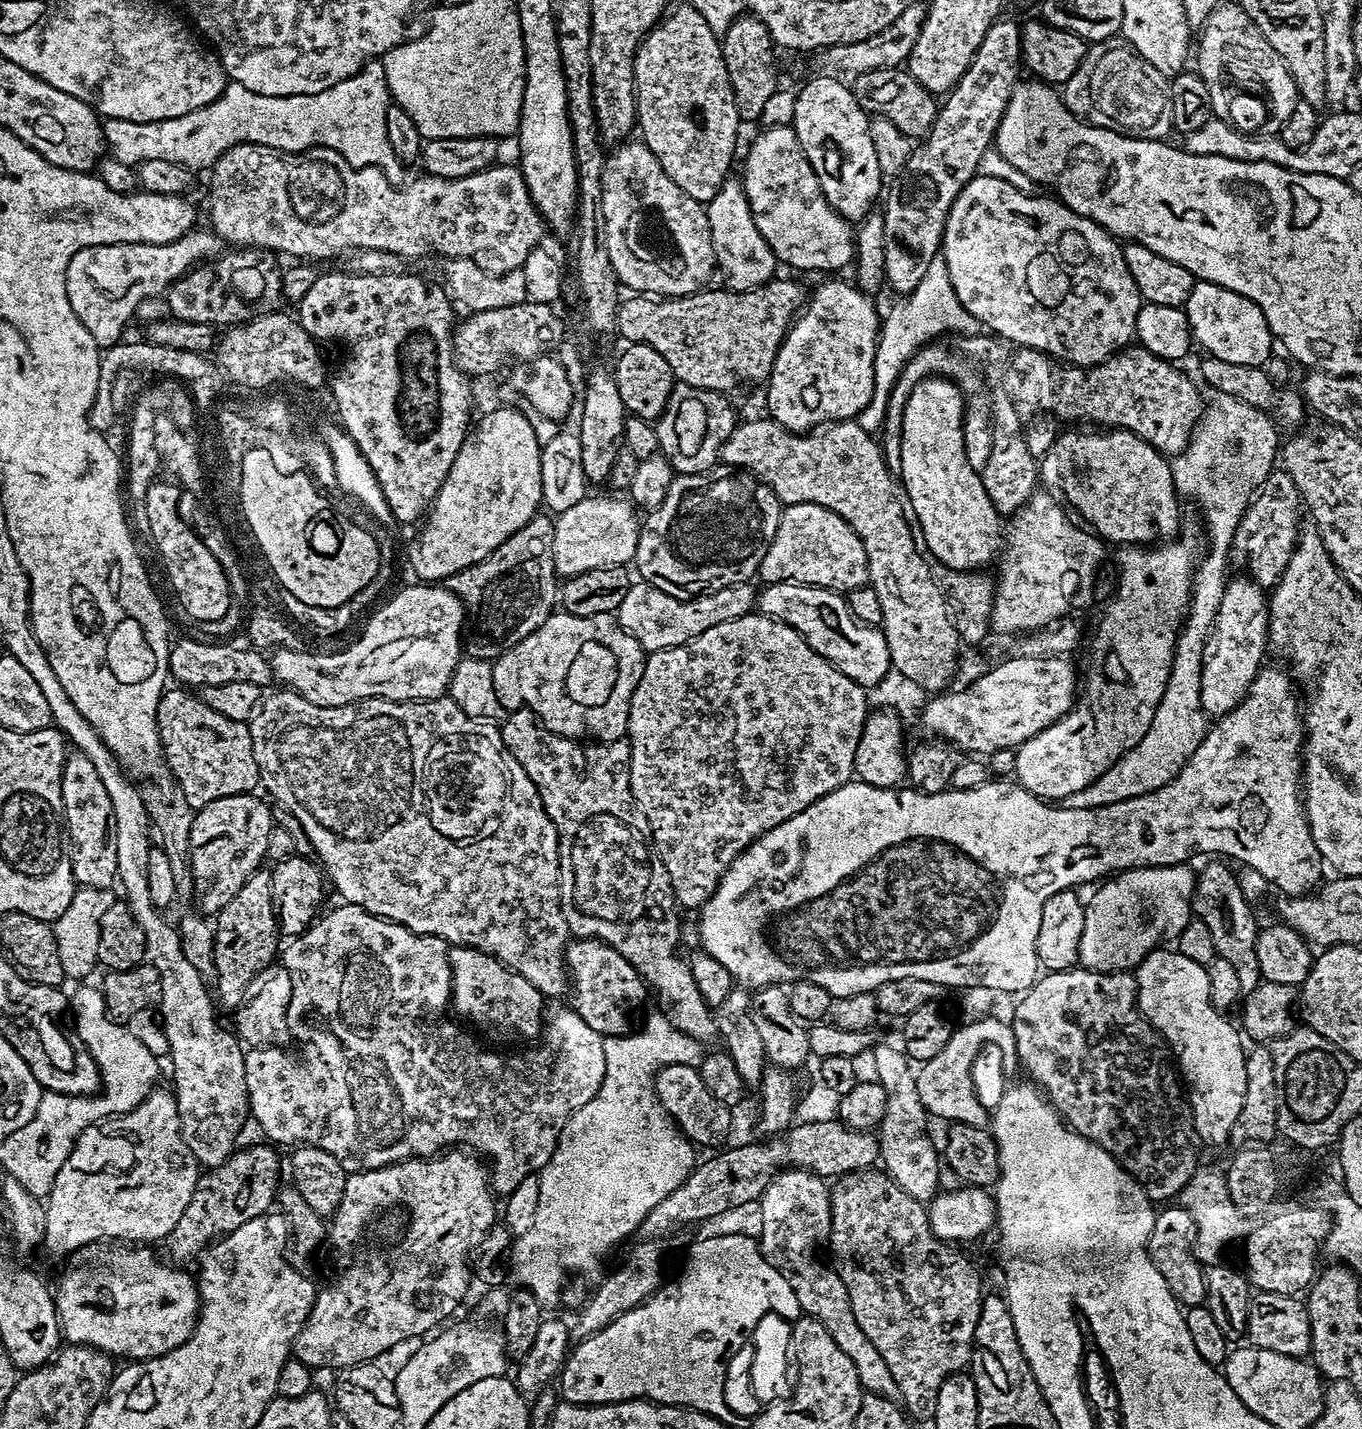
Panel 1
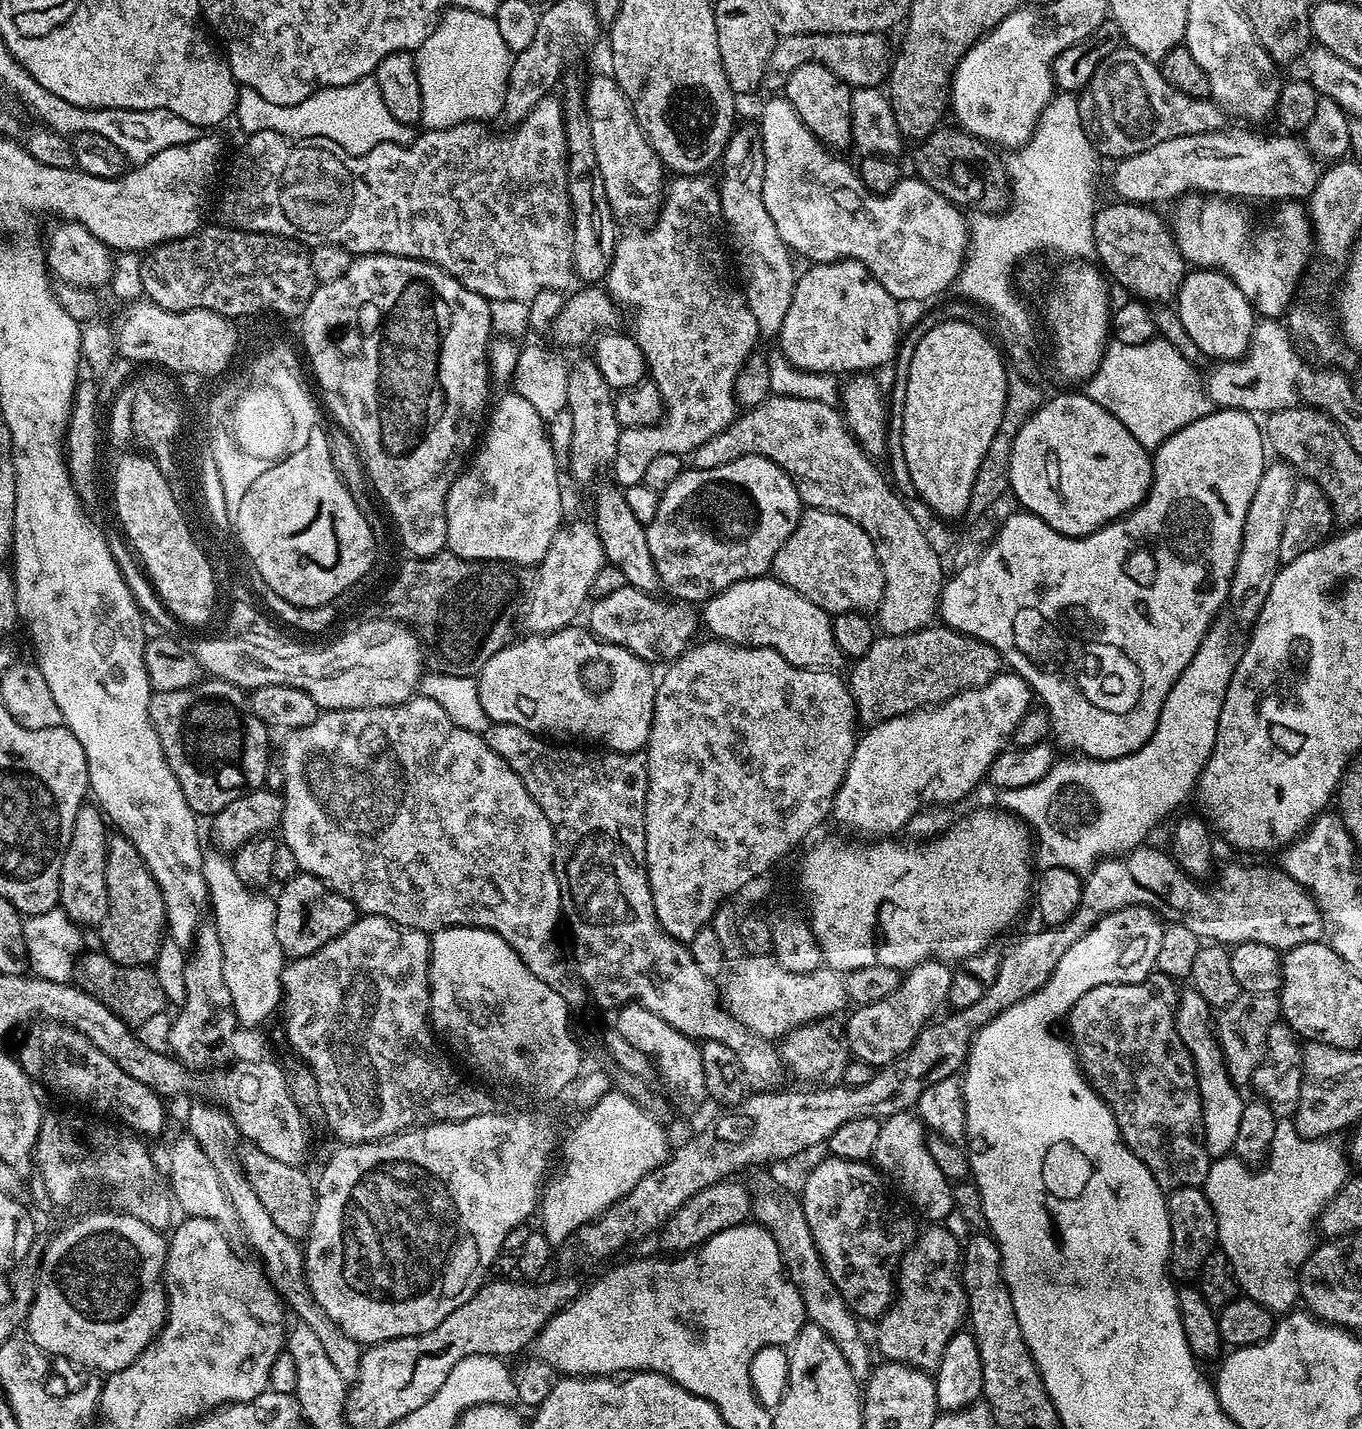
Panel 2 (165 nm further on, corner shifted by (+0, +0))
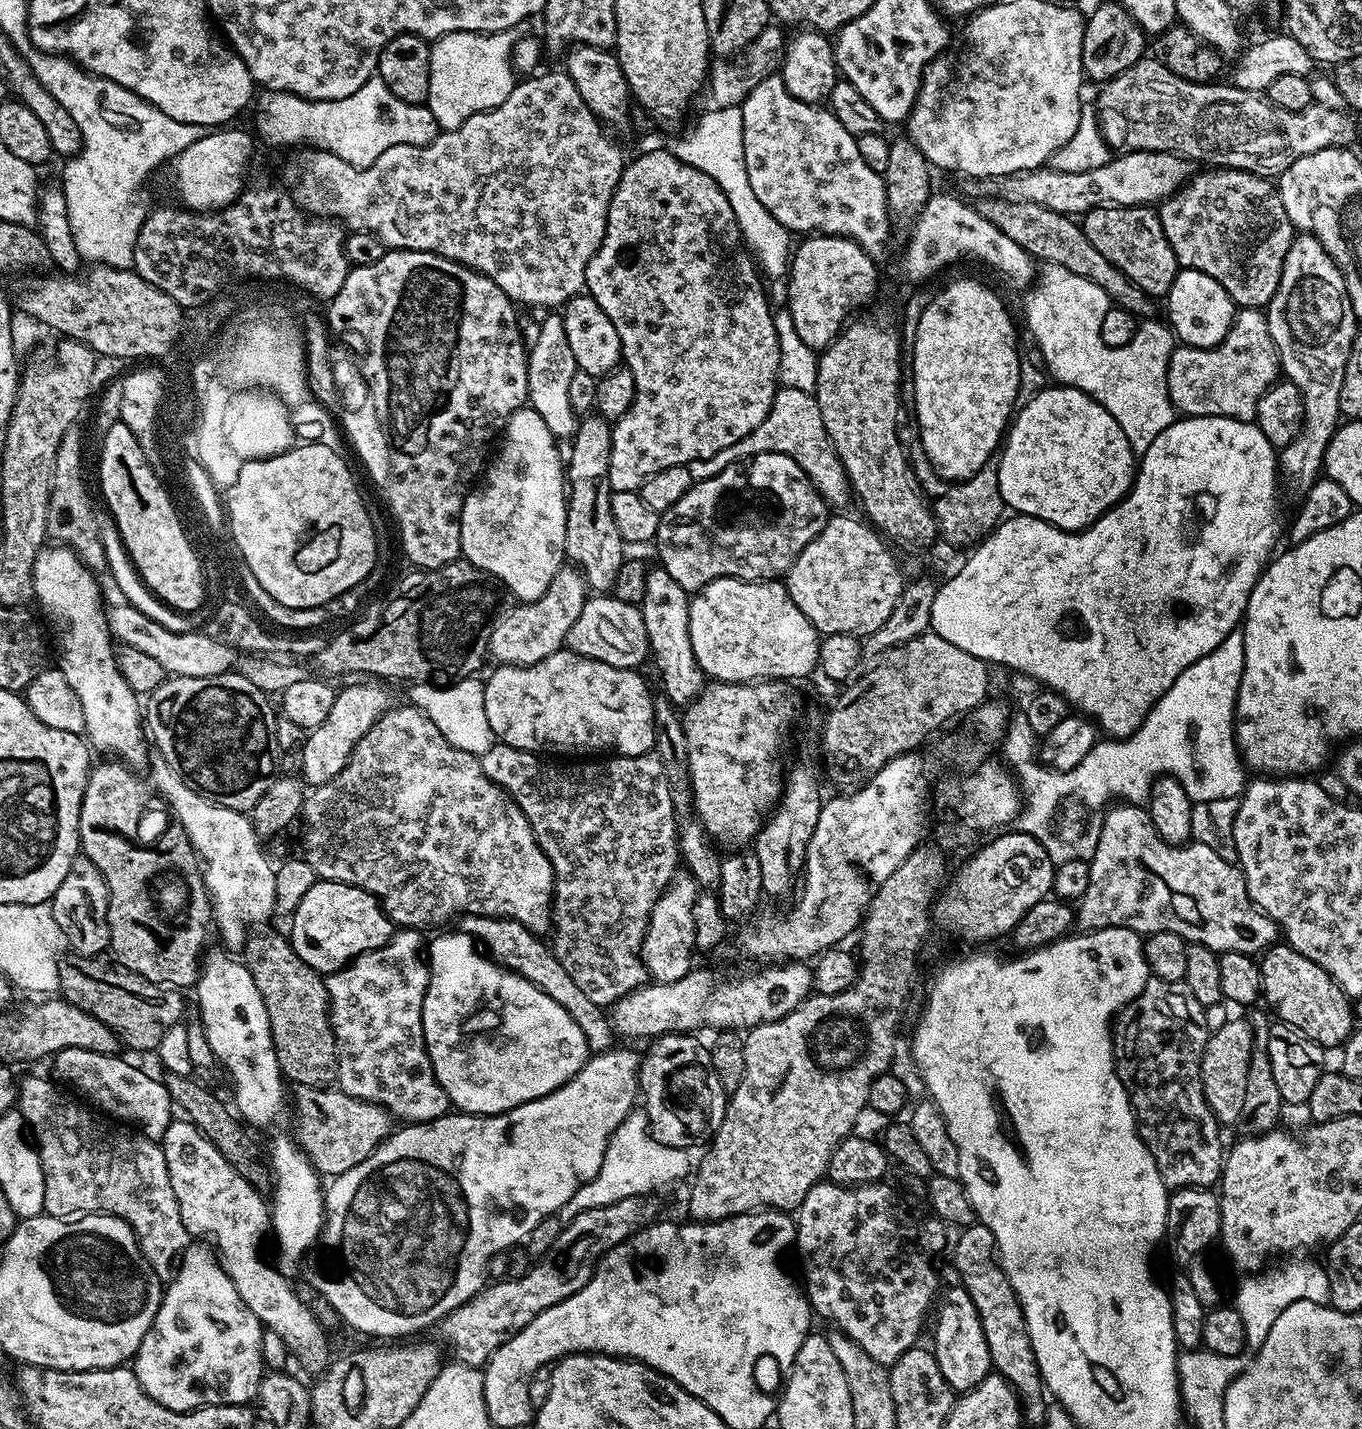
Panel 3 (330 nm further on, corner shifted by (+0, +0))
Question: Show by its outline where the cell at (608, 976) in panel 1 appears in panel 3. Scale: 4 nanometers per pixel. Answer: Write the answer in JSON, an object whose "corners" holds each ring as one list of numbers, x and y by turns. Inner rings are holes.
{"corners":[[670,1032,666,1036,655,1037,651,1041,652,1049,643,1053,638,1069,638,1088,642,1093,642,1100,648,1105,643,1105,642,1111,648,1116,648,1129,652,1137,666,1146,675,1148,695,1149,695,1144,700,1144,715,1136,722,1126,724,1115,728,1109,729,1097,724,1091,722,1082,718,1082,718,1074,712,1072,712,1053,696,1041,697,1037,682,1032],[708,1096,708,1104,700,1104],[676,1100,685,1100,688,1104,676,1104]]}

